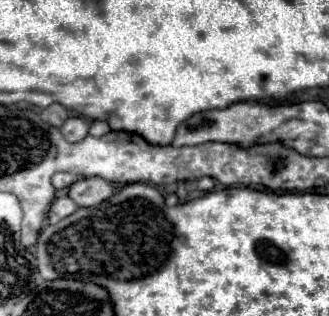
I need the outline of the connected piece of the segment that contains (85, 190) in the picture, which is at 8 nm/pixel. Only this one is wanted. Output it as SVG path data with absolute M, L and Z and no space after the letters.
M89 177L89 179L79 179L69 187L69 197L79 205L79 207L95 207L103 203L105 199L111 199L115 193L113 185L107 179L101 177Z

